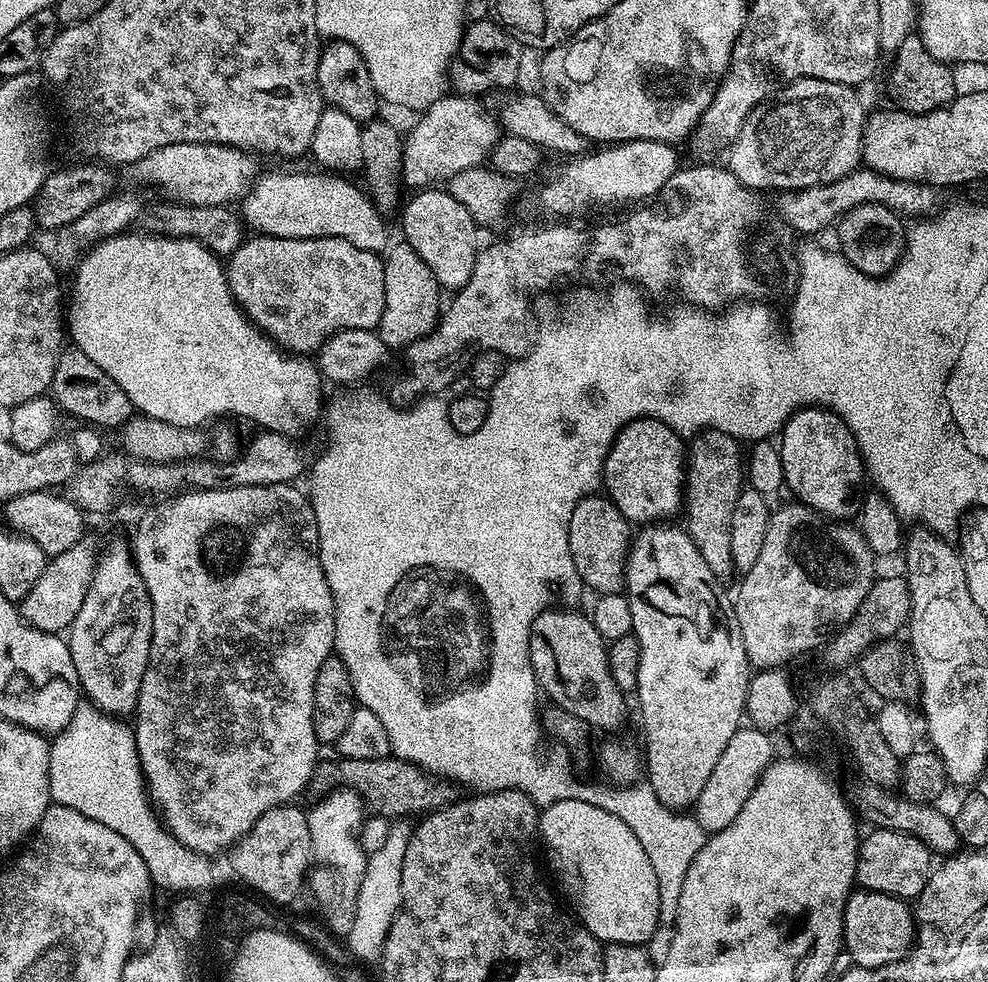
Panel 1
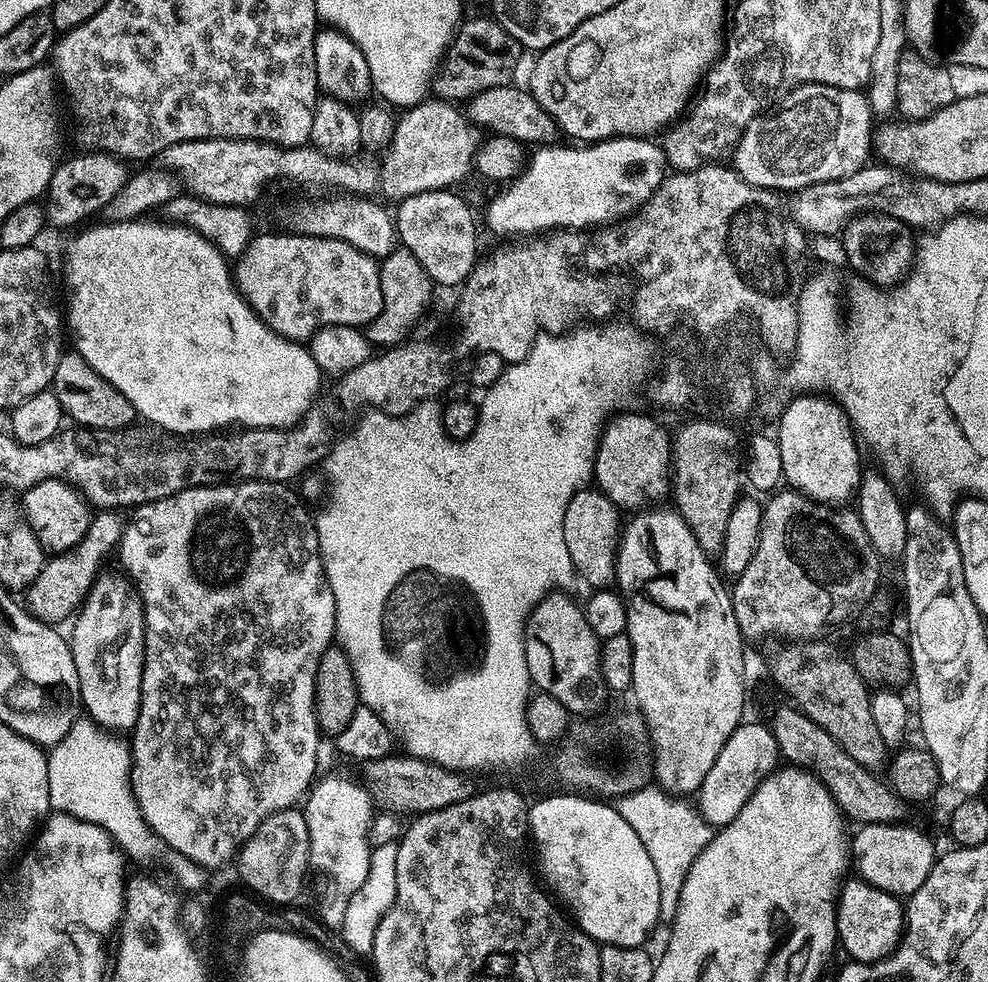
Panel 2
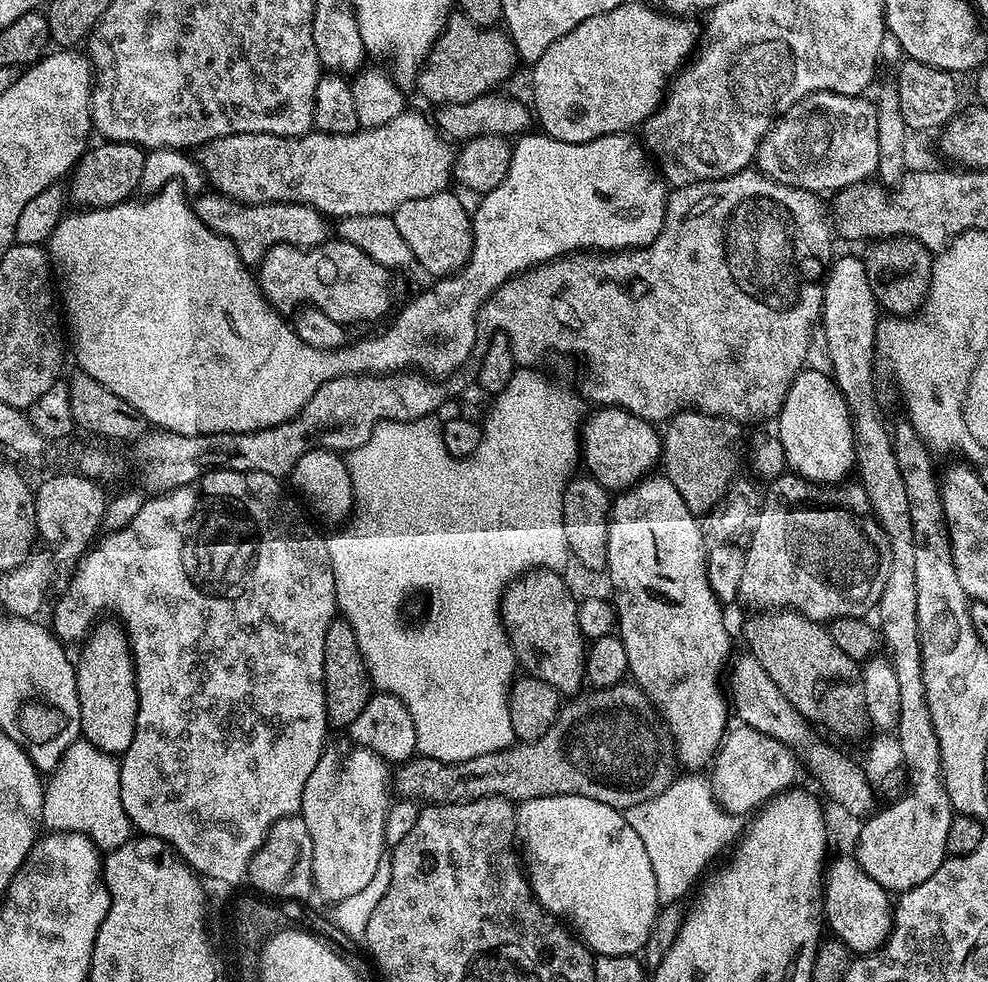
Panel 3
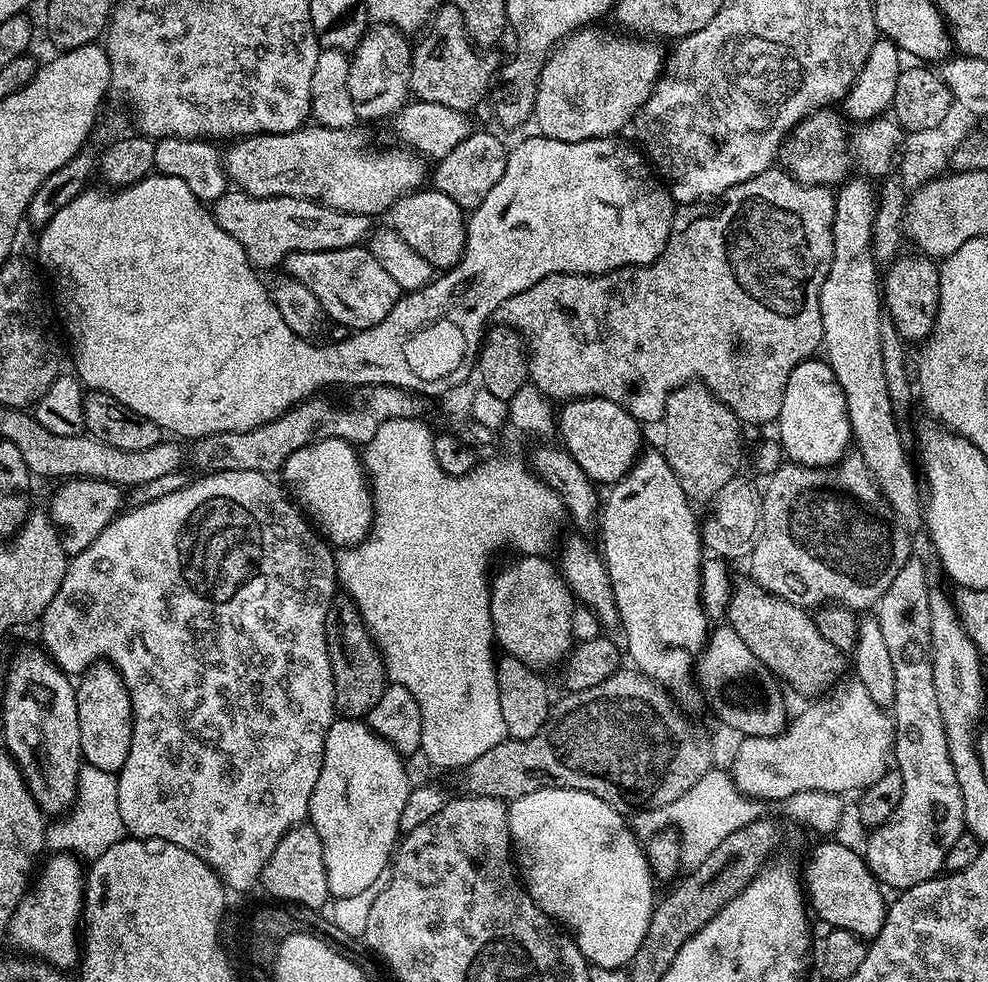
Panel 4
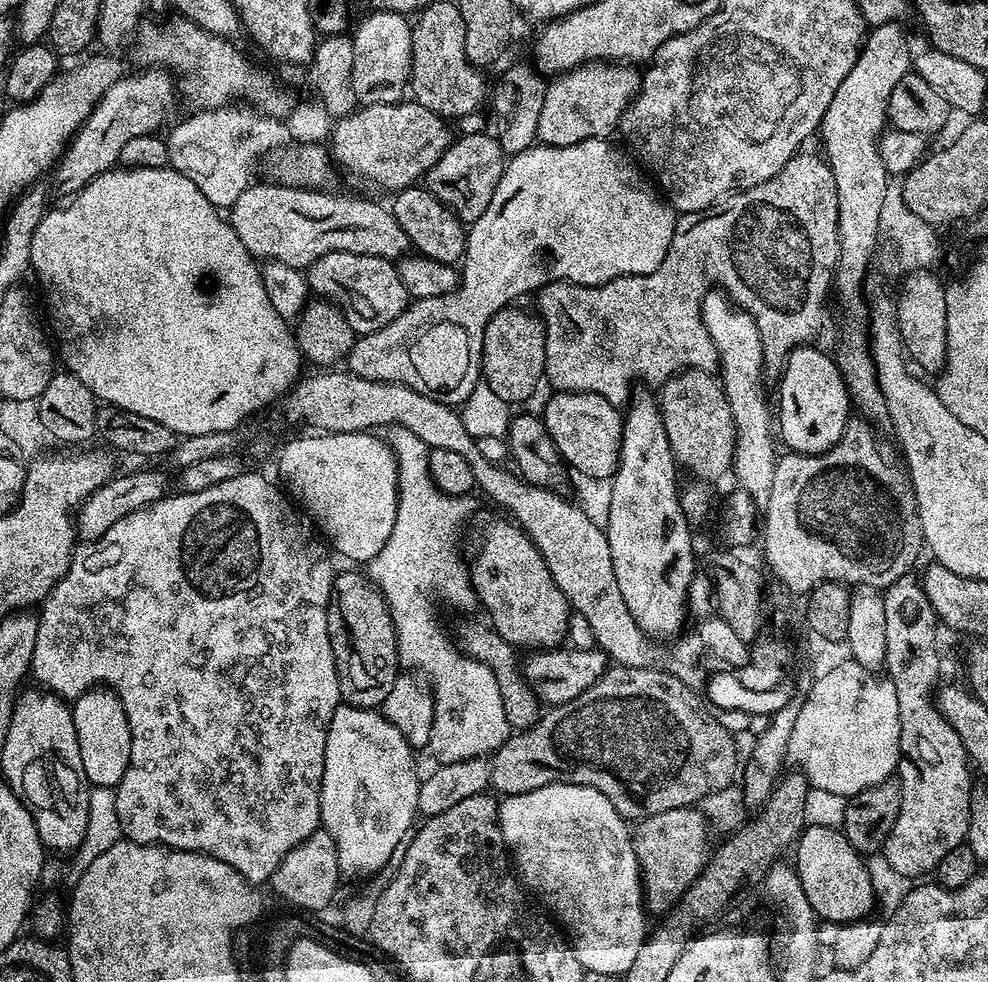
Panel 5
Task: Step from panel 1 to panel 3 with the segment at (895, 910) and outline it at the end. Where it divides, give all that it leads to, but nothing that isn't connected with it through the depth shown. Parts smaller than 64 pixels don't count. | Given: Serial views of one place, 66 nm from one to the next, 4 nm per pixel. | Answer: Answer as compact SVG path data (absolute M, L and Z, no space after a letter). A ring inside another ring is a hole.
M851 855L834 860L824 870L824 919L827 927L831 935L841 940L853 954L874 952L888 941L892 933L894 904L890 894L878 886L878 882L874 882L874 878L870 878Z

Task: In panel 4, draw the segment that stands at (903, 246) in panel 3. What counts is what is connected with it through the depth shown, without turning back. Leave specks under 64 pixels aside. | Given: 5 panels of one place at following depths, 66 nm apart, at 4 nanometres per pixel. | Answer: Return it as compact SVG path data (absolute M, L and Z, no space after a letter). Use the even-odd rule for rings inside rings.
M923 254L904 256L882 272L882 299L887 319L905 342L922 342L932 333L940 301L940 269L935 259Z

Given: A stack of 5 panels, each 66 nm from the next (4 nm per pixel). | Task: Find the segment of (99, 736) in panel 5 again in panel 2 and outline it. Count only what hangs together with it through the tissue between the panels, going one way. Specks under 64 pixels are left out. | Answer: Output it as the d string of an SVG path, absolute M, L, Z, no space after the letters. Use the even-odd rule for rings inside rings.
M97 579L87 600L75 613L76 625L70 632L70 643L74 654L74 666L78 666L80 702L87 719L97 728L112 734L128 734L136 726L140 713L140 687L144 669L144 612L133 587L122 580Z

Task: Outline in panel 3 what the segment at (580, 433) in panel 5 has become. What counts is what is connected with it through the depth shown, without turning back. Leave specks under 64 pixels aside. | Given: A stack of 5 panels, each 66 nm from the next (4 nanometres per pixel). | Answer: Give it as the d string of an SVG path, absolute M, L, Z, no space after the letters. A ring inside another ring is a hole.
M600 406L582 426L582 464L587 475L597 480L609 493L619 494L633 488L662 460L662 436L657 425L646 422L625 408Z

